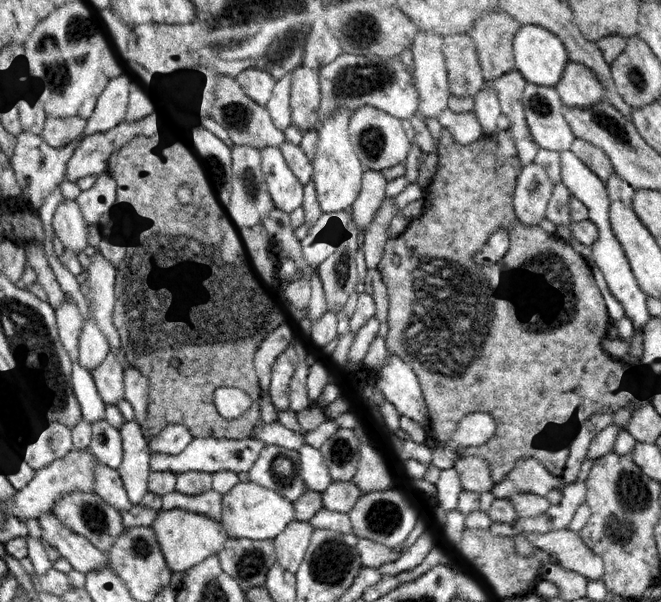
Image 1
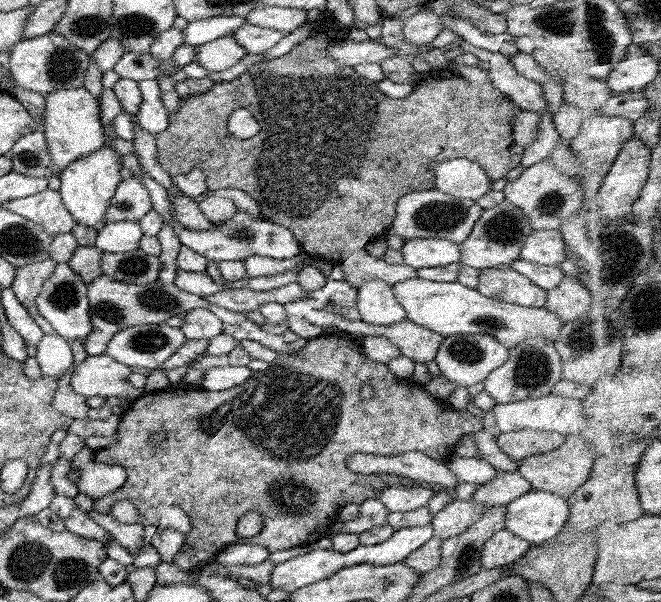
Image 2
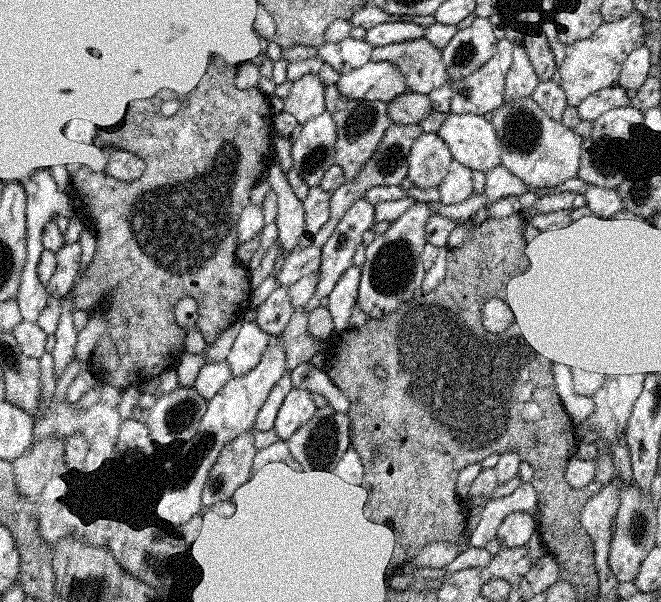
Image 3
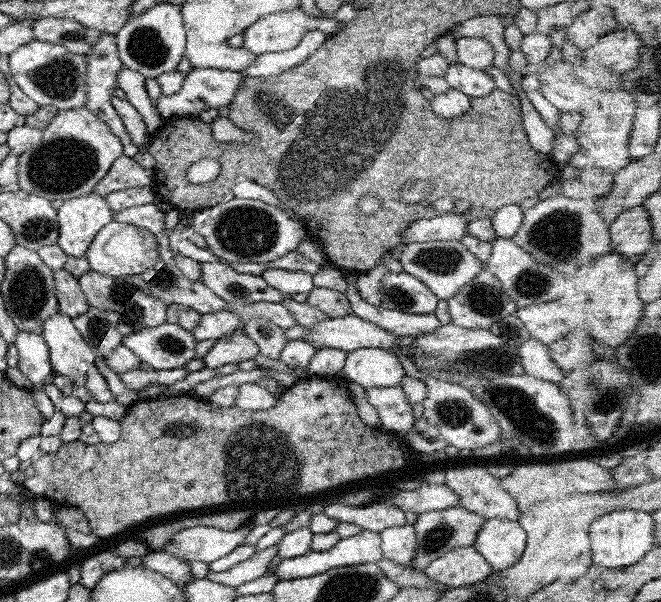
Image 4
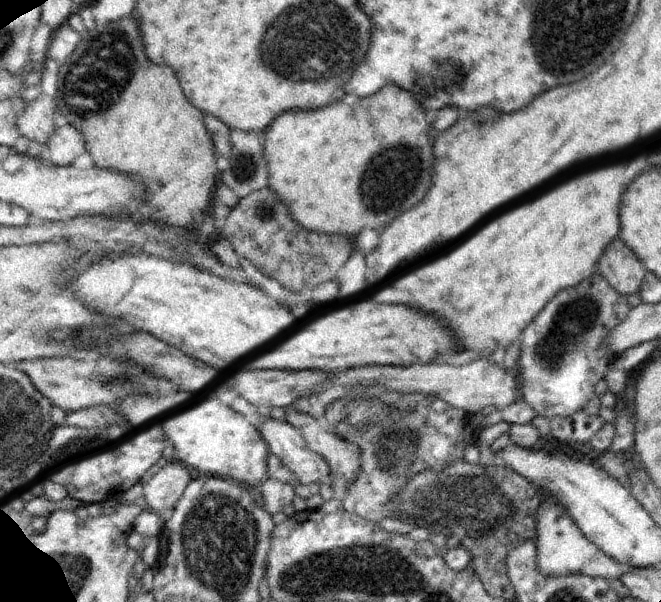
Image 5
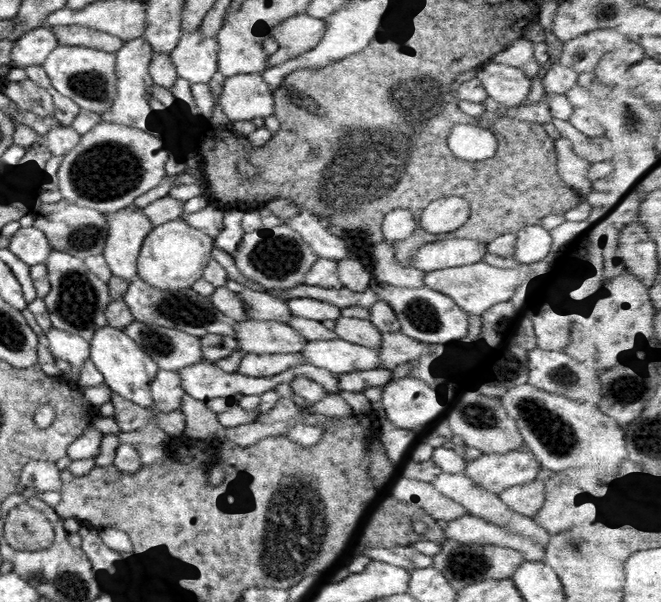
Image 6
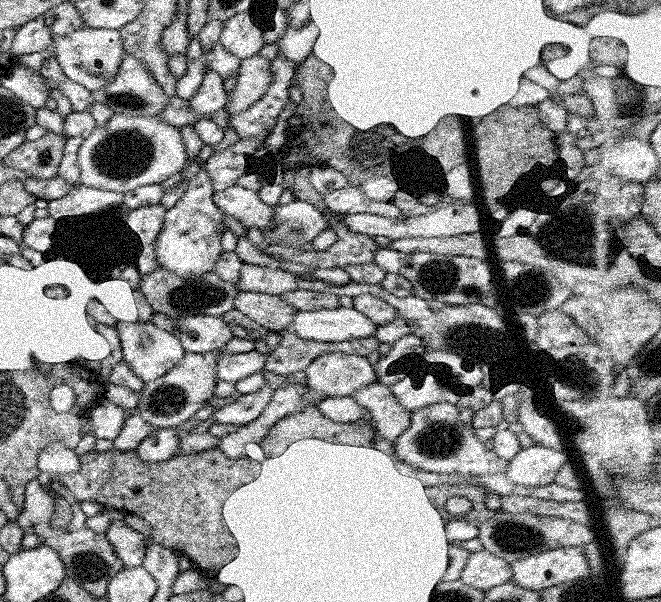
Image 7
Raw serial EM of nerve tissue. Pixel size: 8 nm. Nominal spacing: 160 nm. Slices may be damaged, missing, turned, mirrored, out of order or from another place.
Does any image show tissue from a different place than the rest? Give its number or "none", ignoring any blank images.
5

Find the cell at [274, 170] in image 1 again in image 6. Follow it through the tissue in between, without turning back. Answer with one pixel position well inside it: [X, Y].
[428, 316]

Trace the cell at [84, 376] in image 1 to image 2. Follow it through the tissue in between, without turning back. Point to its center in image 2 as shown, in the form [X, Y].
[197, 33]

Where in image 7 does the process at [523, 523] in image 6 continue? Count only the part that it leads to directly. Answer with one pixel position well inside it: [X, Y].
[435, 442]

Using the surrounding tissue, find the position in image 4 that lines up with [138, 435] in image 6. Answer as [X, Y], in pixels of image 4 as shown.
[109, 412]

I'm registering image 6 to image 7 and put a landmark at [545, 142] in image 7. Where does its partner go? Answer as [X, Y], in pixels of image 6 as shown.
[559, 172]

